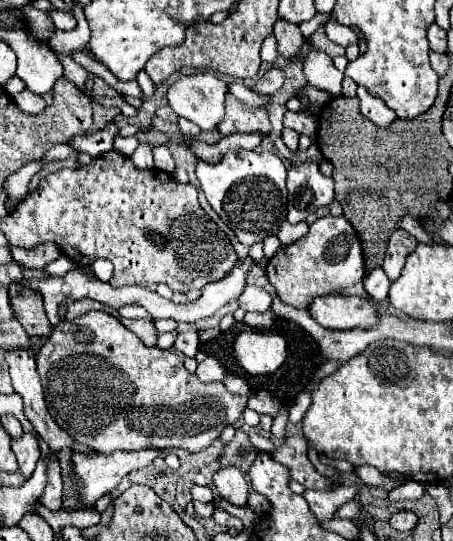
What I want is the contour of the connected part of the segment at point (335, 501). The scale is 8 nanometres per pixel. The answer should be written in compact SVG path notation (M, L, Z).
M338 486L338 488L334 488L332 492L330 492L330 490L326 490L326 492L306 490L306 492L304 492L304 498L306 498L306 502L308 502L317 520L326 522L326 520L334 520L334 518L336 518L336 516L334 516L336 510L338 510L344 502L352 500L354 494L356 494L354 488L342 488L342 486Z

